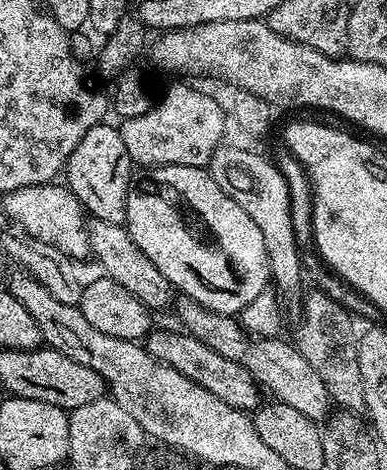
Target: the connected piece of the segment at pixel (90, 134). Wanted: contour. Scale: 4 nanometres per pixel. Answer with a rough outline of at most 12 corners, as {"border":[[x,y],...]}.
{"border":[[109,121],[63,175],[92,218],[124,224],[135,164]]}

